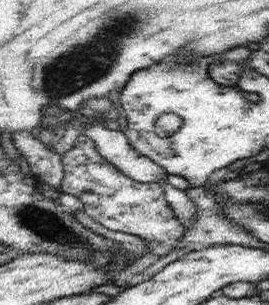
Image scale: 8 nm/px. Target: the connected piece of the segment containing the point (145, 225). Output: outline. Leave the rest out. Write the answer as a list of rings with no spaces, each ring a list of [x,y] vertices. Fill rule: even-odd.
[[[80,134],[73,148],[61,154],[64,177],[60,184],[63,193],[73,194],[83,202],[84,211],[105,228],[123,231],[141,237],[153,254],[165,256],[174,248],[187,250],[181,243],[187,228],[179,222],[170,204],[166,201],[161,183],[137,182],[123,174],[97,152],[96,144],[86,135]]]

